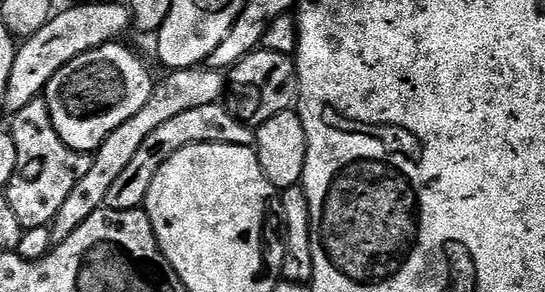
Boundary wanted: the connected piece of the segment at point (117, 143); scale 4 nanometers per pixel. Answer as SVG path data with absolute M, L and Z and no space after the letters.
M197 66L195 68L177 68L169 71L168 76L164 76L153 83L150 90L150 98L146 98L146 106L134 114L134 118L126 118L114 134L110 134L102 142L102 146L97 148L92 156L92 165L90 171L70 190L66 202L62 202L62 210L52 220L50 225L53 241L59 242L70 238L90 214L94 214L98 209L106 205L106 190L114 186L114 181L120 177L122 170L126 170L127 164L134 159L134 153L158 130L158 126L171 122L177 114L183 114L185 110L195 110L198 106L210 106L211 104L221 103L226 96L226 76L219 68L210 68L207 66Z

